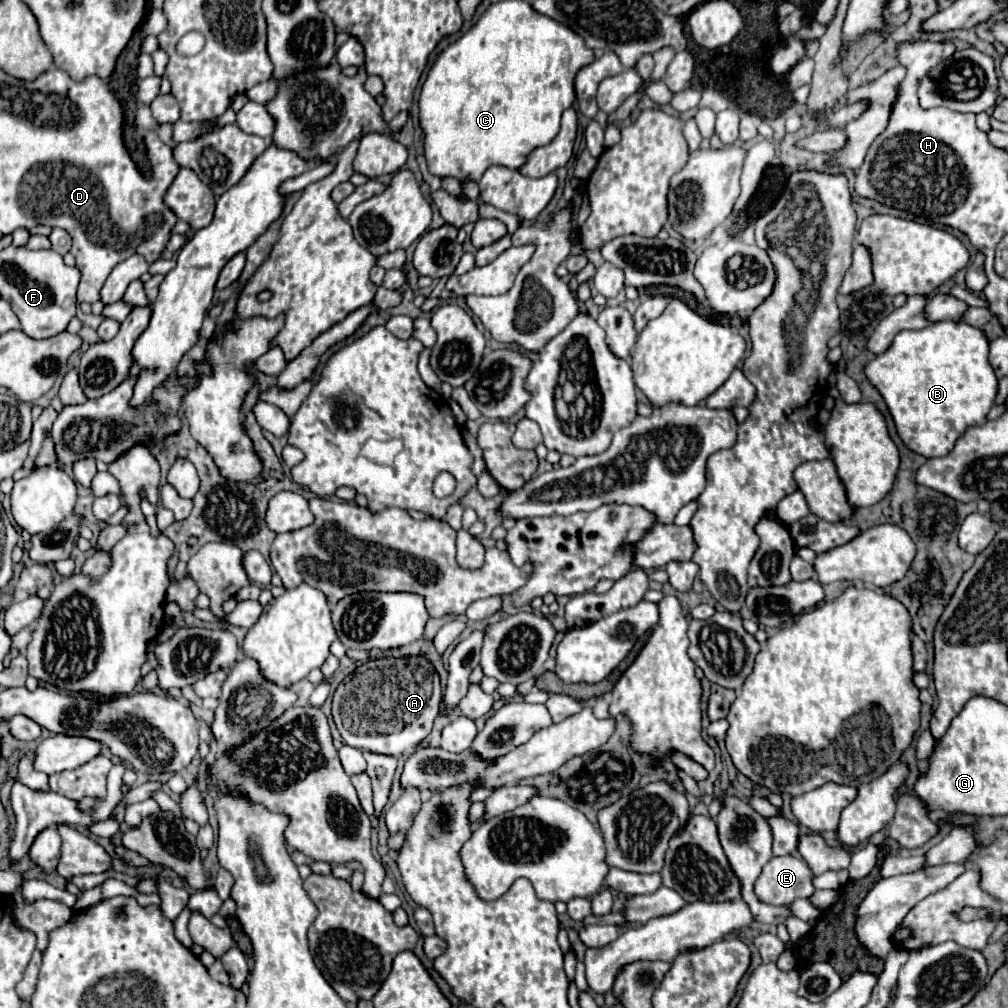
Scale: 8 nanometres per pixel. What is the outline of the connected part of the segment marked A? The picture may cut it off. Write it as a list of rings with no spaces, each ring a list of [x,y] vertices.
[[[424,655],[382,657],[362,663],[338,685],[332,697],[332,717],[346,745],[400,757],[432,731],[440,699],[440,675]]]

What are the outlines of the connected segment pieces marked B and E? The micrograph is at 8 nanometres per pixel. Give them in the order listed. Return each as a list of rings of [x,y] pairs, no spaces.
[[[938,321],[918,331],[898,333],[890,349],[866,365],[866,377],[884,397],[904,445],[924,457],[948,455],[968,427],[984,425],[998,393],[998,377],[988,363],[988,339],[982,329],[964,321]]]
[[[796,855],[772,857],[756,879],[756,895],[770,905],[788,905],[800,897],[812,897],[812,871]]]

